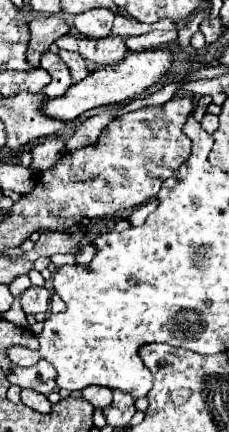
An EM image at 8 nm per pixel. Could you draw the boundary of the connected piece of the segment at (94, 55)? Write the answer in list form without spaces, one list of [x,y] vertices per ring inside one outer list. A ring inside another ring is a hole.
[[[64,35],[56,41],[59,49],[78,51],[84,59],[100,63],[100,65],[112,65],[126,57],[128,47],[124,45],[122,37],[104,37],[104,39],[80,39],[72,35]]]

